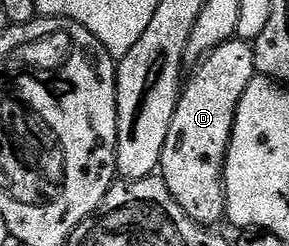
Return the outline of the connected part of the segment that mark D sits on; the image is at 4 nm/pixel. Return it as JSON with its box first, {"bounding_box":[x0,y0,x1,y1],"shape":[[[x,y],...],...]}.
{"bounding_box":[159,38,258,226],"shape":[[[236,38],[223,42],[214,48],[204,60],[196,65],[193,77],[188,77],[182,87],[181,95],[177,98],[177,109],[171,118],[171,130],[167,130],[167,142],[163,142],[161,167],[159,175],[164,180],[167,190],[179,202],[181,209],[187,213],[196,224],[217,226],[225,215],[225,155],[229,149],[229,139],[233,133],[233,119],[237,117],[237,107],[247,90],[247,86],[258,75],[255,66],[253,45],[248,40]]]}

